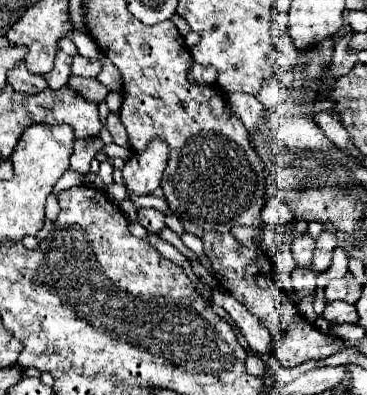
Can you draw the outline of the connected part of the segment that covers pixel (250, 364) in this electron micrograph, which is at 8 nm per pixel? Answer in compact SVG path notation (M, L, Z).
M248 356L245 360L245 367L247 372L254 376L261 376L269 369L266 362L259 356Z

